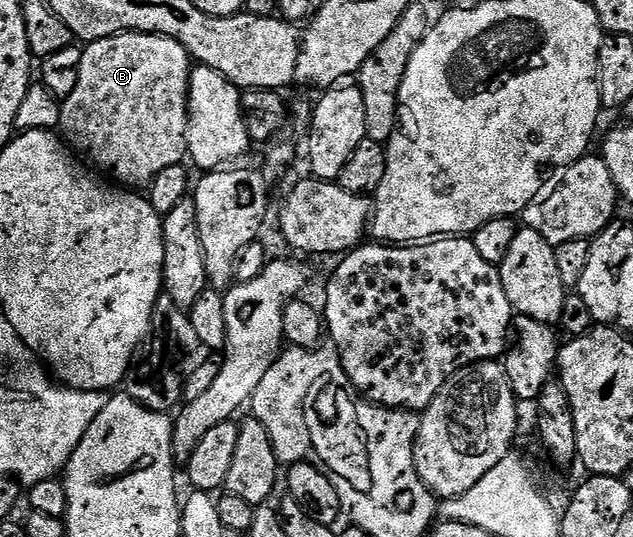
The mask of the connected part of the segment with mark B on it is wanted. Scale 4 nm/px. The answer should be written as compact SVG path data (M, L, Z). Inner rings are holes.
M121 32L117 36L92 40L83 48L81 75L77 78L77 86L73 89L73 94L69 94L67 99L62 101L58 131L61 133L62 139L76 153L82 154L92 165L95 163L97 167L104 168L112 176L112 178L110 177L112 181L123 186L150 185L151 180L157 178L157 174L161 174L161 170L184 163L187 156L187 131L189 130L187 95L191 90L192 69L193 61L191 55L185 50L185 46L181 46L181 42L168 36L159 36L156 32Z

